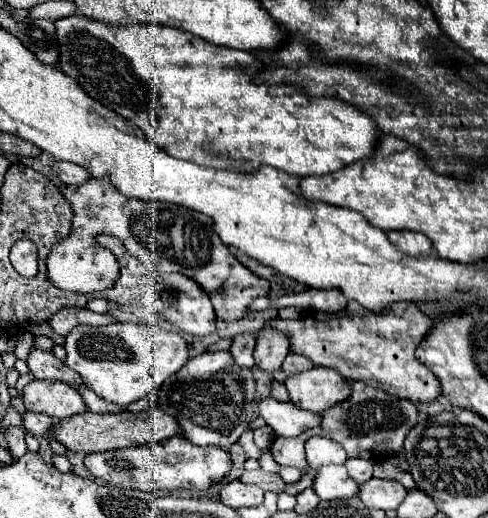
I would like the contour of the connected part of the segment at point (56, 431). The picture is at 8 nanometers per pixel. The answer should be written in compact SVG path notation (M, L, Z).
M149 408L143 412L121 412L121 414L95 414L95 412L83 412L77 416L71 416L67 420L61 420L53 426L51 434L57 438L65 448L73 452L103 452L113 448L129 448L129 446L143 446L143 444L155 444L163 442L171 436L179 436L181 426L171 414L165 414L163 410Z

